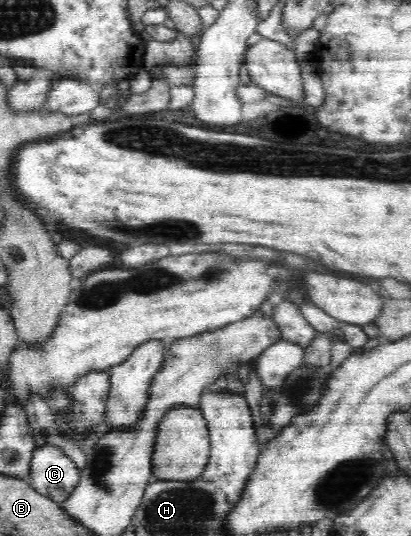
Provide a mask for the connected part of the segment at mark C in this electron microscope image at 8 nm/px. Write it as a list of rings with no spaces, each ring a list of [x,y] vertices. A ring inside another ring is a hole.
[[[55,445],[36,447],[30,462],[30,485],[43,496],[63,502],[81,480],[73,460]]]

